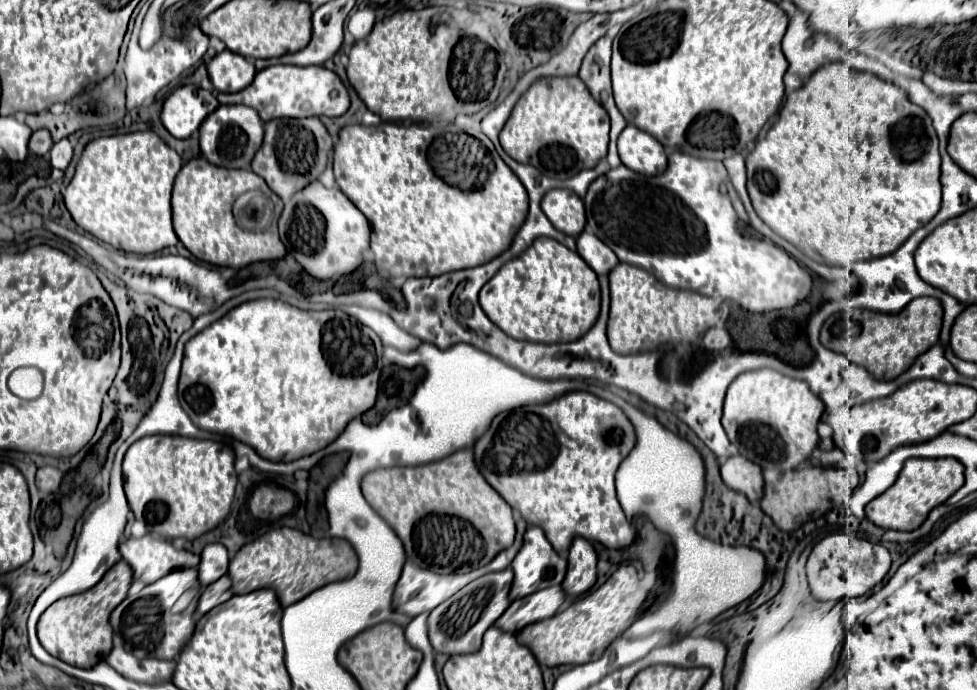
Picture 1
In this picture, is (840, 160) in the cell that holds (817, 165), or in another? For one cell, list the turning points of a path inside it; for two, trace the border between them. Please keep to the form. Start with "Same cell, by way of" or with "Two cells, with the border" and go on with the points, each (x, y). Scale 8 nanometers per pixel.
Same cell, by way of (828, 162)

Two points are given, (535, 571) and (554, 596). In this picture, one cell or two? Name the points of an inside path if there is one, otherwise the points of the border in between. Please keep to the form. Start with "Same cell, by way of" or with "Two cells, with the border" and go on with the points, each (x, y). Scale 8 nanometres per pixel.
Two cells, with the border (520, 598), (525, 598), (530, 594), (534, 594), (534, 592), (537, 592), (538, 590), (549, 588), (550, 586), (561, 585)

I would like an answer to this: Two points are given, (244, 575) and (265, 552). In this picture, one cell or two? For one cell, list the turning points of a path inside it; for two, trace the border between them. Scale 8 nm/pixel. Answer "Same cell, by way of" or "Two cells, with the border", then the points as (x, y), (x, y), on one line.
Same cell, by way of (255, 563)

